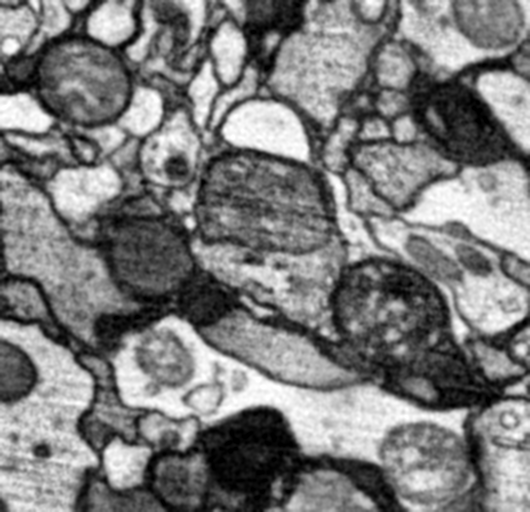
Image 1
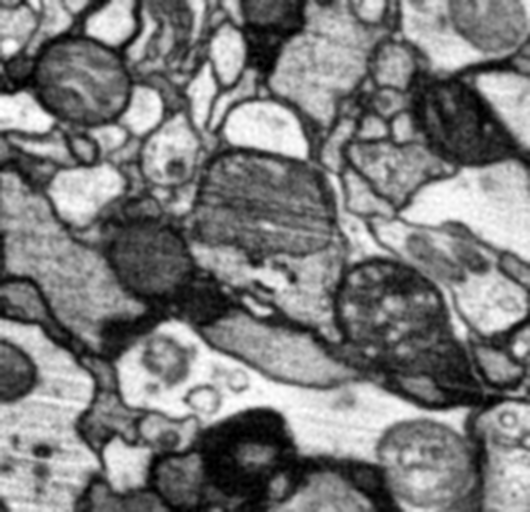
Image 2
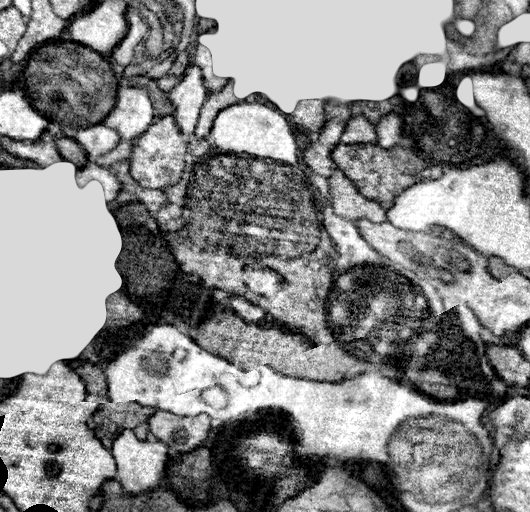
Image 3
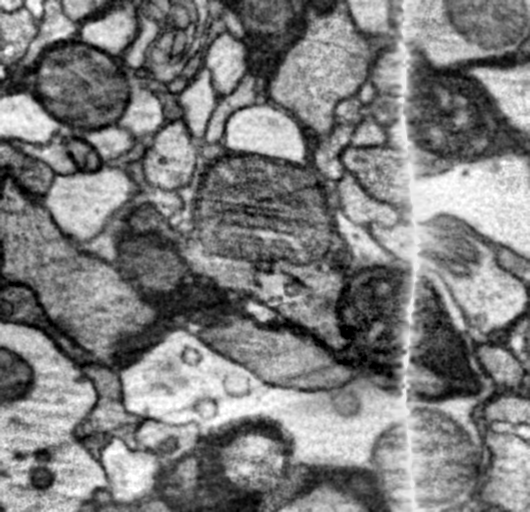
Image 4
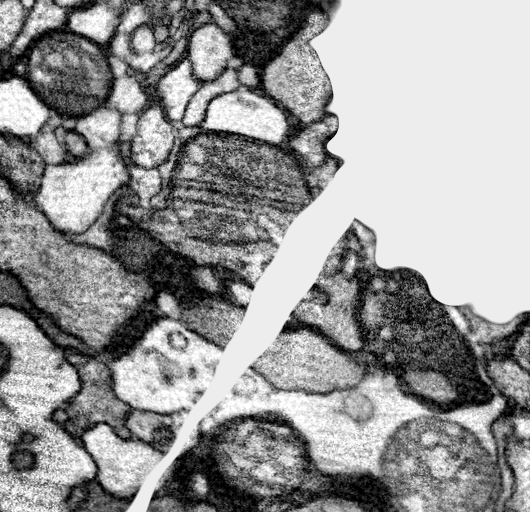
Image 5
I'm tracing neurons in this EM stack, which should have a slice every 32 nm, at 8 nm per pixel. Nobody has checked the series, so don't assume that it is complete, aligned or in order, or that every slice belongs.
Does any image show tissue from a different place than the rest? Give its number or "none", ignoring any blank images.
none

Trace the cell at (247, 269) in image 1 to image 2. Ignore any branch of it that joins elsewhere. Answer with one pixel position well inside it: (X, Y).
(304, 286)

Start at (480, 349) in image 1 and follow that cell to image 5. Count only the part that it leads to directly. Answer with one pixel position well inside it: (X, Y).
(511, 379)

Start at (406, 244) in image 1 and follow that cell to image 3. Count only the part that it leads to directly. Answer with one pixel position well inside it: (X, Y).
(504, 301)

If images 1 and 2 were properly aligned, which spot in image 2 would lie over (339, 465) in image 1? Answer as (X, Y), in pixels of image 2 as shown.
(339, 465)

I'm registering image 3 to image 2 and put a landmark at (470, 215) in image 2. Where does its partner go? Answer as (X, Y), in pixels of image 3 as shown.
(459, 218)

